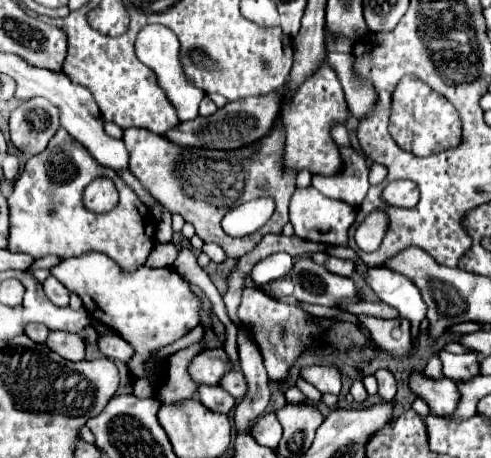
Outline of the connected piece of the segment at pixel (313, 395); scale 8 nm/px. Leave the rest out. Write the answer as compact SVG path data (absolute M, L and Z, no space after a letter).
M299 378L299 380L297 380L297 386L299 386L299 390L301 390L311 402L319 402L319 400L321 400L321 392L319 392L313 384L309 384L307 380Z

